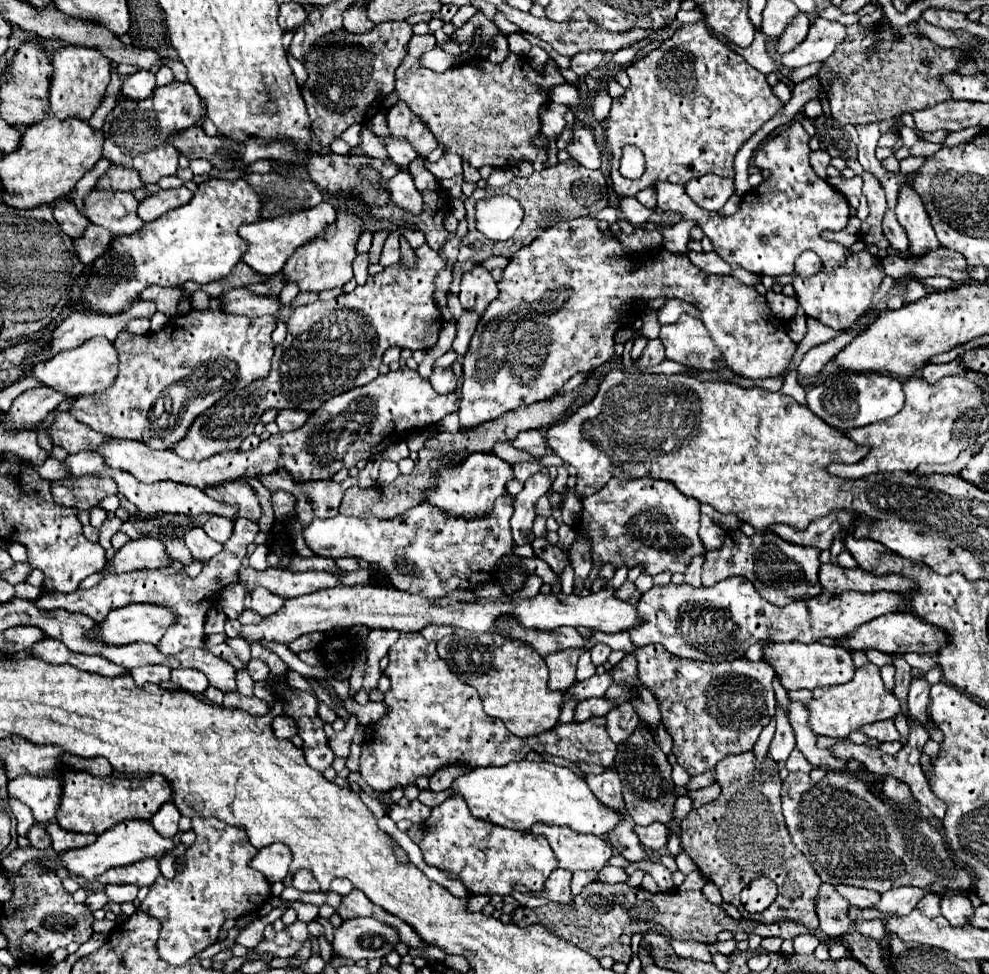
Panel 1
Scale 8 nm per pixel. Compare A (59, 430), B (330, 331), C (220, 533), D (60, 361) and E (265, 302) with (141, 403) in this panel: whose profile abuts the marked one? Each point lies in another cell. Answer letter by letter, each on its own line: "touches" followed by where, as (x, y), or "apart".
A: touches (85, 424)
B: touches (225, 396)
C: apart
D: touches (113, 382)
E: touches (244, 314)

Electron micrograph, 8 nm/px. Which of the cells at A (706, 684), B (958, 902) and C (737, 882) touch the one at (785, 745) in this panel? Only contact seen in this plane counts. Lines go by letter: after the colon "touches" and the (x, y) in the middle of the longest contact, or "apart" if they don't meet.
A: touches (774, 710)
B: apart
C: touches (772, 759)

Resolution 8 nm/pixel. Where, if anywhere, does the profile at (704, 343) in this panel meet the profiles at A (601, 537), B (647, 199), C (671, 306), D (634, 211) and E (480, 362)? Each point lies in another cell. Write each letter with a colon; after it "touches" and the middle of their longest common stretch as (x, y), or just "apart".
A: apart
B: apart
C: touches (679, 316)
D: apart
E: touches (714, 341)

